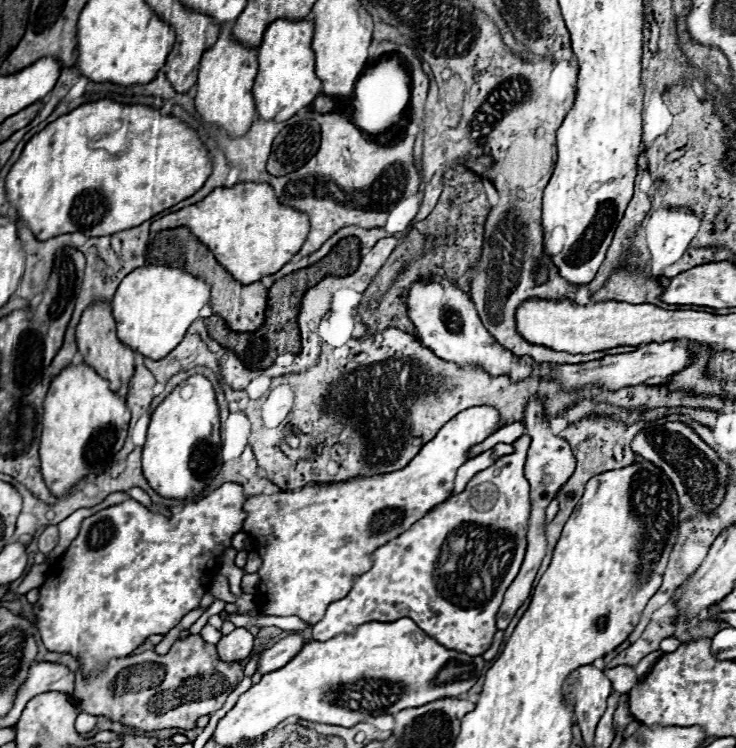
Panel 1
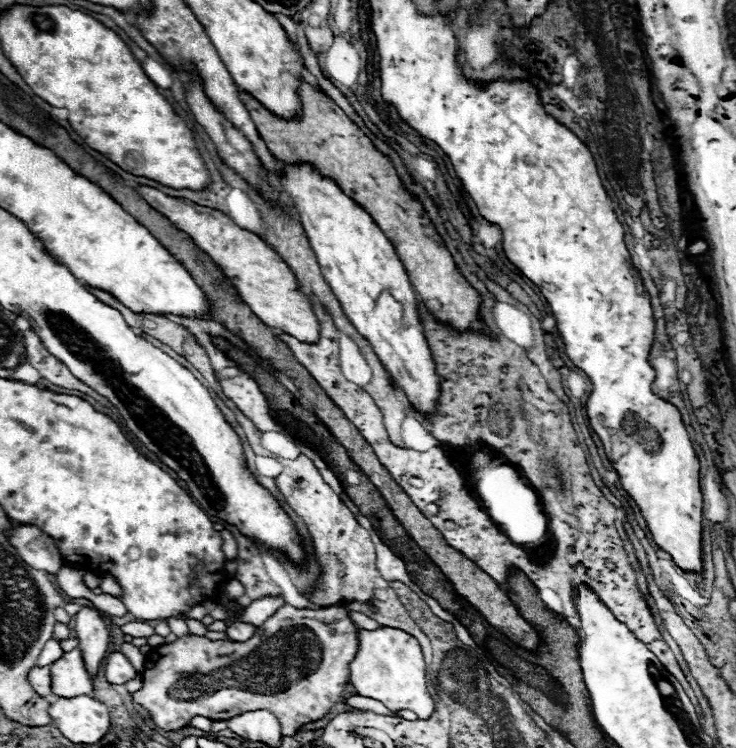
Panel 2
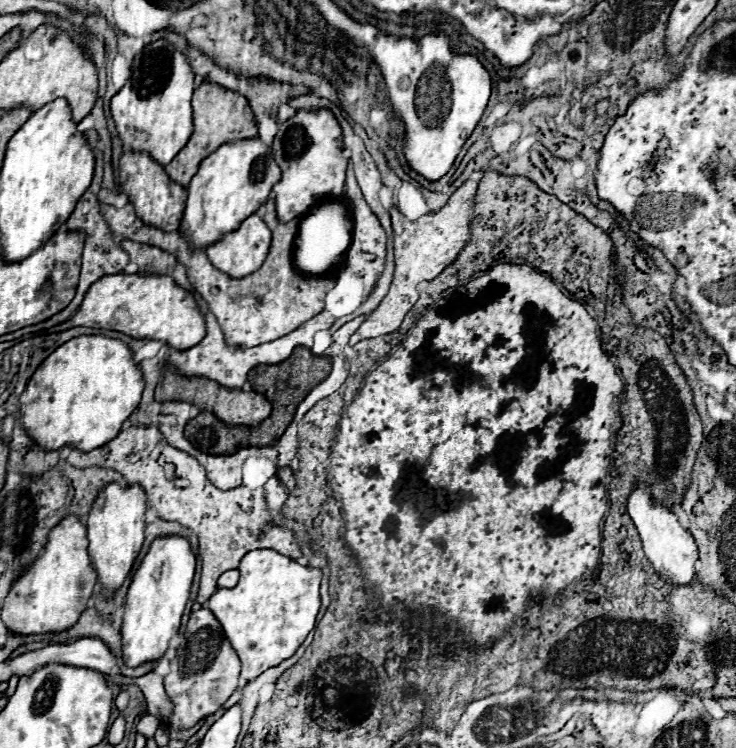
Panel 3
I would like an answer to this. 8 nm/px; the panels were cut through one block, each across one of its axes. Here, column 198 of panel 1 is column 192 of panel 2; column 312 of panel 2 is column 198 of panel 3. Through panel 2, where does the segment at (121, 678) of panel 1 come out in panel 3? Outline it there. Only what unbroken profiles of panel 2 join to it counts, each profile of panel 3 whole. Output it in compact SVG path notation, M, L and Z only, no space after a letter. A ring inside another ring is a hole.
M208 608L192 612L186 624L184 654L176 658L174 668L164 678L166 694L174 702L174 714L170 716L170 720L166 720L164 726L186 730L198 724L208 714L214 714L238 688L240 684L238 678L240 678L240 660L236 652L230 648L228 640L224 638L218 620L212 616Z

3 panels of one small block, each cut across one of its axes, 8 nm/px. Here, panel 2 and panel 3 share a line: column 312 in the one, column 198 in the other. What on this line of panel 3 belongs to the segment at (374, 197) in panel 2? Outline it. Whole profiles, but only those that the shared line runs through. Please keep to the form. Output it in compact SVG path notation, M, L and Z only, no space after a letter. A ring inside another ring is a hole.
M200 84L200 88L192 96L192 110L194 110L194 132L188 144L176 154L176 158L164 166L166 174L184 188L196 174L204 156L210 156L212 152L216 152L220 144L226 144L228 140L246 140L246 138L258 136L258 128L256 128L256 122L254 122L254 116L246 98L234 92L222 90L220 86Z

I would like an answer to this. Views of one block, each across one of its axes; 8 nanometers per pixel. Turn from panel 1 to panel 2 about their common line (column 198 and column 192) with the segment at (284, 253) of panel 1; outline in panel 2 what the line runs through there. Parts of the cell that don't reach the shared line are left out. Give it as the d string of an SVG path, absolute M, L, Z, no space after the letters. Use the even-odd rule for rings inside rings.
M138 184L136 192L152 204L154 210L164 214L174 226L184 230L194 244L204 250L216 266L222 268L224 276L234 284L238 296L250 306L250 310L272 328L280 328L286 334L302 340L302 342L316 342L318 340L318 320L312 312L310 300L298 292L298 282L294 272L288 268L288 264L254 232L248 232L240 228L234 220L230 220L220 210L194 204L186 198L174 198L166 196L160 190L152 186Z

